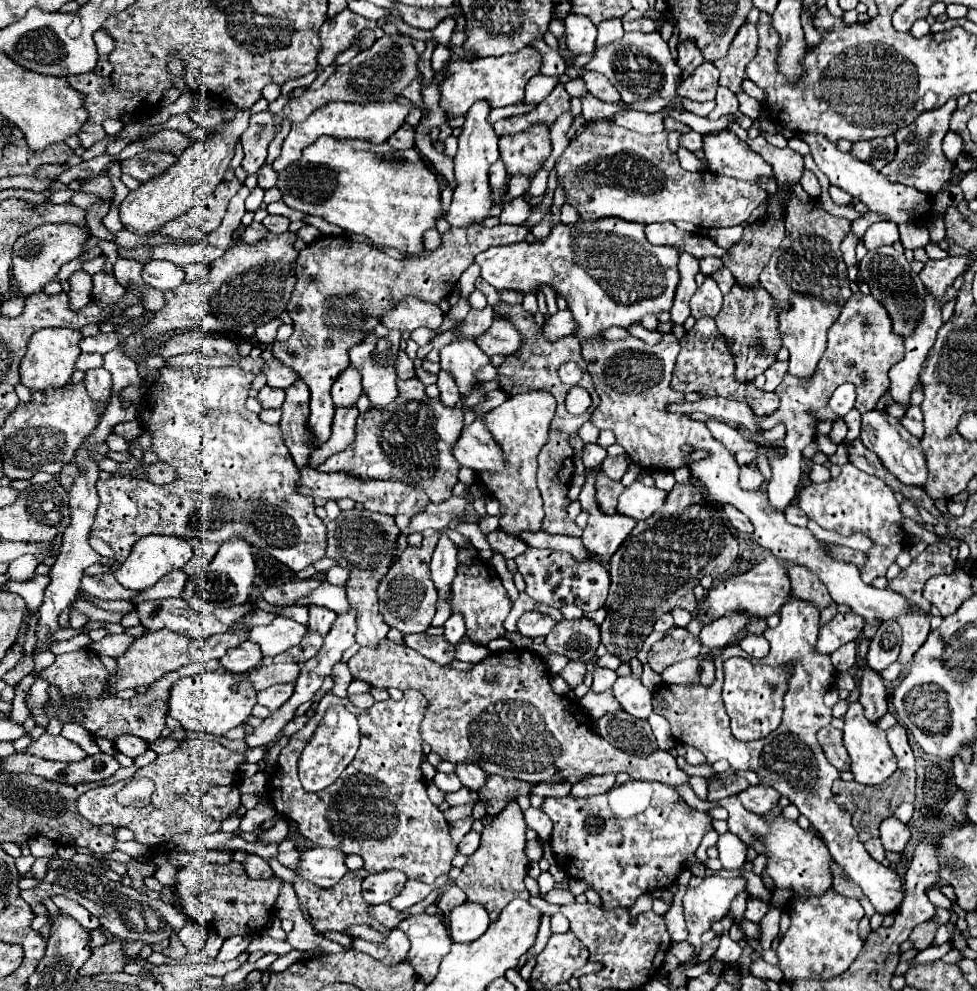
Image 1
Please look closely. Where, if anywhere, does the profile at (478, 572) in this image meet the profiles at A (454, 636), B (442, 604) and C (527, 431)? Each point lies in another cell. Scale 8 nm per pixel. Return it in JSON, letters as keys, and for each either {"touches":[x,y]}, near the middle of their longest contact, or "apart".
{"A":{"touches":[464,620]},"B":{"touches":[450,589]},"C":"apart"}

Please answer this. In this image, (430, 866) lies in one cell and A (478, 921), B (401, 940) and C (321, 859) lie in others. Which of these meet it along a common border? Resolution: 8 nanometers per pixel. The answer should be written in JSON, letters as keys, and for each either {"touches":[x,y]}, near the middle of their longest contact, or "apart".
{"A":"apart","B":"apart","C":{"touches":[333,848]}}

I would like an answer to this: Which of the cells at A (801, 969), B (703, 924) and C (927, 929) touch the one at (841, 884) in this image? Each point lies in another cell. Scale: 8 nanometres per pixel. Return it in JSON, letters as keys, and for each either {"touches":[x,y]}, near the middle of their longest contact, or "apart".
{"A":{"touches":[843,894]},"B":"apart","C":"apart"}

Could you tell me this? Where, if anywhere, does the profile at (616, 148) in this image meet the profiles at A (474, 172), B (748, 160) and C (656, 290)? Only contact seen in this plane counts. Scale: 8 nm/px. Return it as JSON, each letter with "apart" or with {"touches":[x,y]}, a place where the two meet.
{"A":"apart","B":{"touches":[732,177]},"C":{"touches":[614,216]}}

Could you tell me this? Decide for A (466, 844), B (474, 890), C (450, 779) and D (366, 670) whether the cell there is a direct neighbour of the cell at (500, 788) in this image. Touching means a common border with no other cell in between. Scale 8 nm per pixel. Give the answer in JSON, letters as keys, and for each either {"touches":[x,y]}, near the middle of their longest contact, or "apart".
{"A":"apart","B":{"touches":[502,808]},"C":"apart","D":{"touches":[510,778]}}

